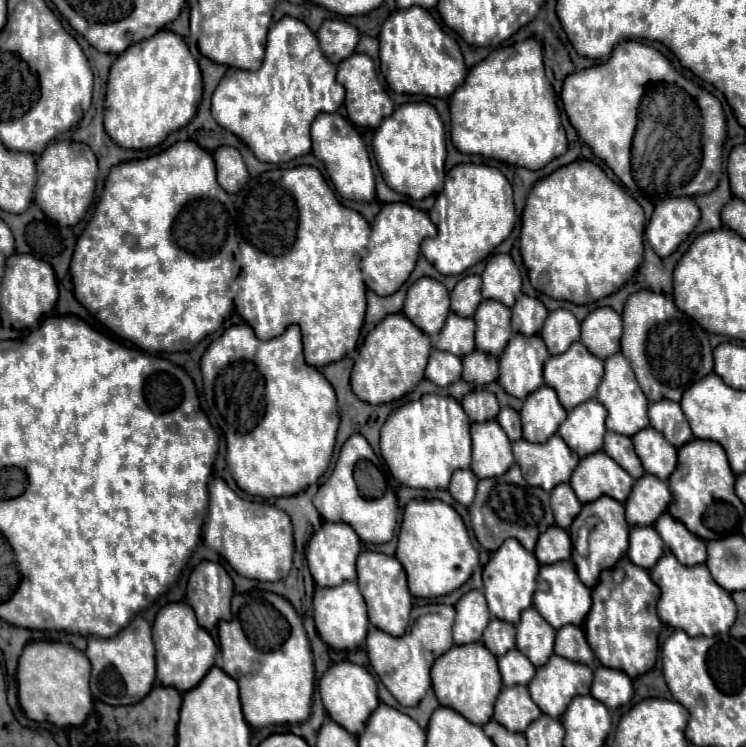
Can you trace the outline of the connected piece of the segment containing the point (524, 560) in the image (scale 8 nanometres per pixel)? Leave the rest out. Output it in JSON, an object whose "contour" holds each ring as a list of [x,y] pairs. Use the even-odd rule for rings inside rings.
{"contour":[[[515,538],[503,542],[503,546],[491,554],[491,560],[483,568],[483,586],[485,586],[483,594],[487,598],[489,612],[503,622],[517,624],[519,614],[533,604],[533,594],[537,590],[537,574],[539,574],[539,562],[535,554],[523,550],[523,546],[515,542]]]}

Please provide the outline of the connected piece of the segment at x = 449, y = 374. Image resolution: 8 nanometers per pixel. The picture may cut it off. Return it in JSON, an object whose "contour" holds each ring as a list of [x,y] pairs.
{"contour":[[[431,350],[429,364],[425,368],[425,378],[441,388],[449,386],[451,382],[461,378],[461,358],[451,352]]]}

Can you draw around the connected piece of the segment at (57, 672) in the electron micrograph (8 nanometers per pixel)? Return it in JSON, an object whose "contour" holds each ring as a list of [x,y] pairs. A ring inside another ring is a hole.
{"contour":[[[31,642],[19,656],[17,682],[19,682],[19,704],[29,720],[51,722],[59,728],[81,726],[91,708],[93,698],[89,690],[91,664],[87,656],[75,650],[67,642]]]}

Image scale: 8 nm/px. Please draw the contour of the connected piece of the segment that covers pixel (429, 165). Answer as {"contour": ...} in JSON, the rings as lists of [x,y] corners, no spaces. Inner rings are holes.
{"contour":[[[409,102],[381,122],[373,138],[373,154],[387,186],[413,200],[439,194],[445,178],[445,128],[429,102]]]}

